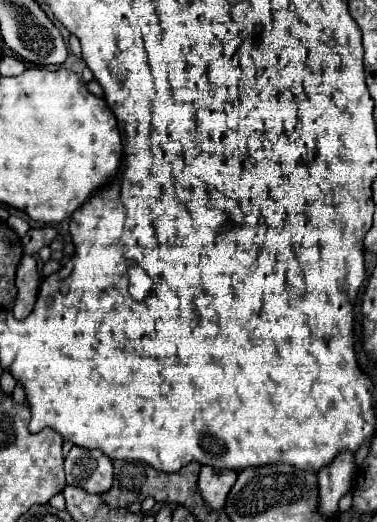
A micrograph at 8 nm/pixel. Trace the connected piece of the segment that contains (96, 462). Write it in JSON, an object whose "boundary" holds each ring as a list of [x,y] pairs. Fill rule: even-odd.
{"boundary":[[[73,446],[65,458],[67,484],[79,486],[89,494],[103,494],[113,484],[113,462],[101,450]]]}

